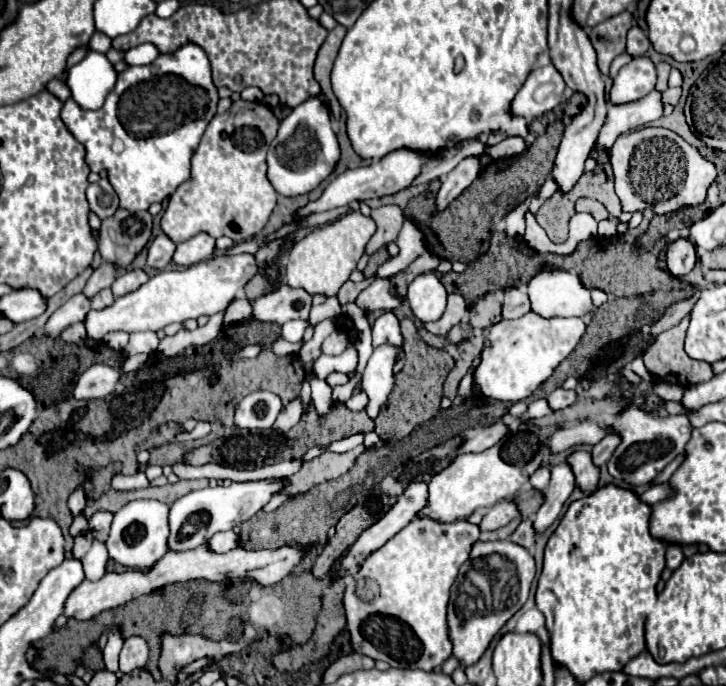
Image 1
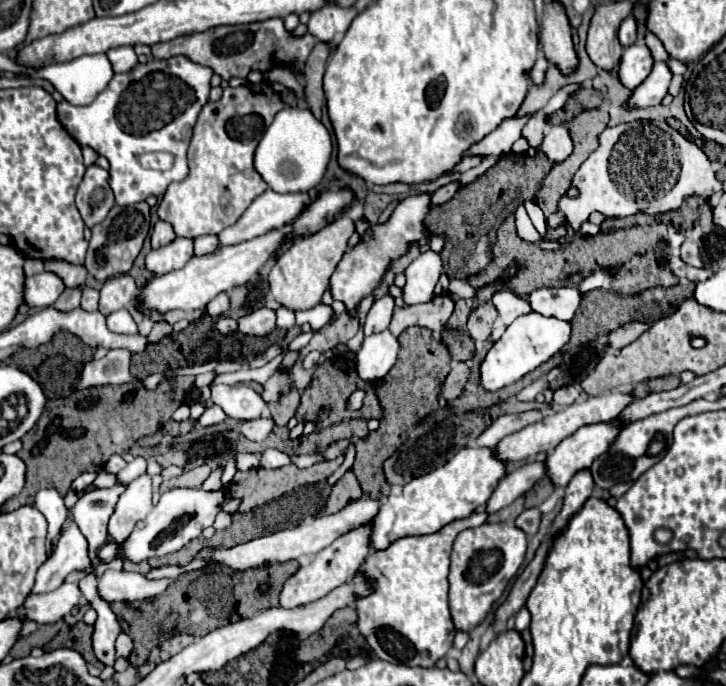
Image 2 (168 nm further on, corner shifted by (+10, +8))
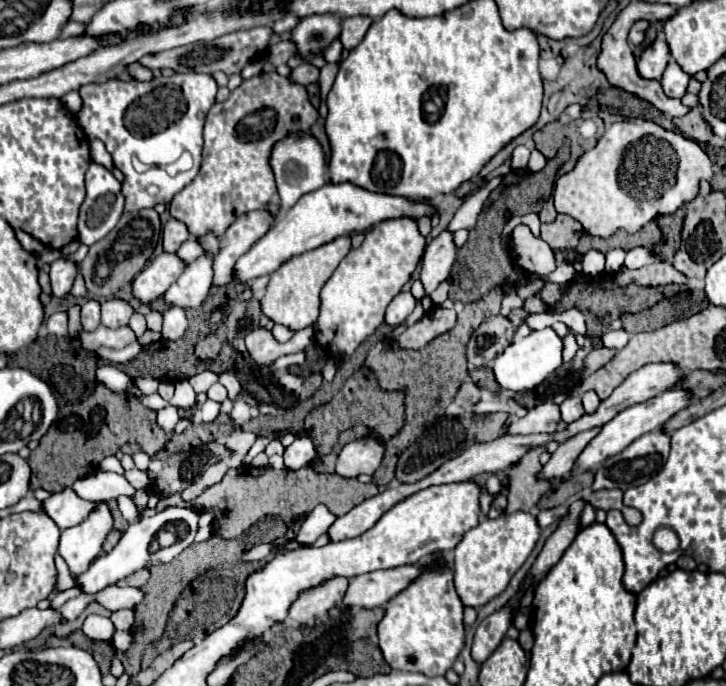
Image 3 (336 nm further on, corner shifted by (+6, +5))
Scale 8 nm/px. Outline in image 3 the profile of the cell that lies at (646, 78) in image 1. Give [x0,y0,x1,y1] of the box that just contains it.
[636,36,670,80]

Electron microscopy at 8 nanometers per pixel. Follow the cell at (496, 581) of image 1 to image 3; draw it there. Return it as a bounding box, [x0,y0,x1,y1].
[454,512,540,610]

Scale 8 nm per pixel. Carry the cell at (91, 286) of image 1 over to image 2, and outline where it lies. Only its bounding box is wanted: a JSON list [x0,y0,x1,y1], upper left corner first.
[54,289,82,313]

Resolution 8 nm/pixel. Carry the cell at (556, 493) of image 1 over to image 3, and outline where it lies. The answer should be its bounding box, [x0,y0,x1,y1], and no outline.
[576,388,690,472]

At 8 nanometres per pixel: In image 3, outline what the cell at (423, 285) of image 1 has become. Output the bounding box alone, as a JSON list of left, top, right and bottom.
[420,232,456,294]

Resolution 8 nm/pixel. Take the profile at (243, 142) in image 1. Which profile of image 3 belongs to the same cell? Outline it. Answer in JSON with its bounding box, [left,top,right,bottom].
[168,72,318,238]

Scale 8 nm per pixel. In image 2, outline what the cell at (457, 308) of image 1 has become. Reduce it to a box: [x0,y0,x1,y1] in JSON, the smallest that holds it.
[390,295,454,337]

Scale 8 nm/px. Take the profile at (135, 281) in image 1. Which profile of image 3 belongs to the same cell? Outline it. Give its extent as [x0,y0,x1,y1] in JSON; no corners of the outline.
[102,298,132,328]

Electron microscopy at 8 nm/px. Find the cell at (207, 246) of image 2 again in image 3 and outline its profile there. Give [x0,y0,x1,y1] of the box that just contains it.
[176,236,202,264]

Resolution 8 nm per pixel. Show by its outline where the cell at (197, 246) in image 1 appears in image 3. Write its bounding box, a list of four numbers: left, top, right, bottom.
[132,252,186,304]

